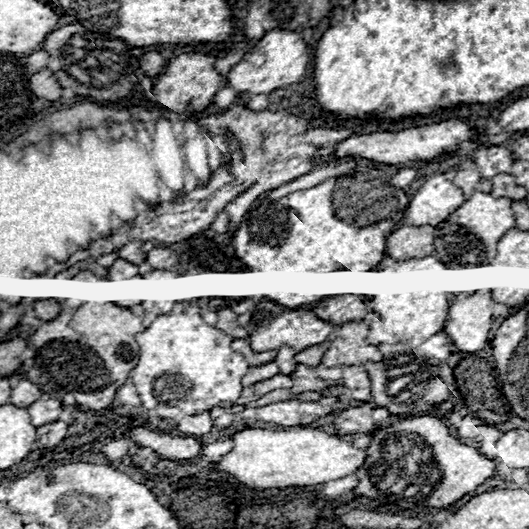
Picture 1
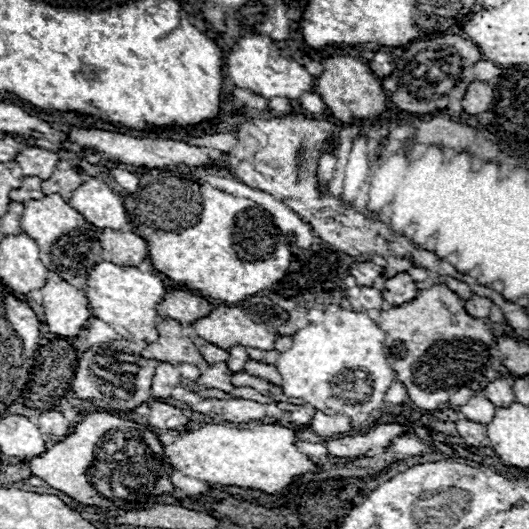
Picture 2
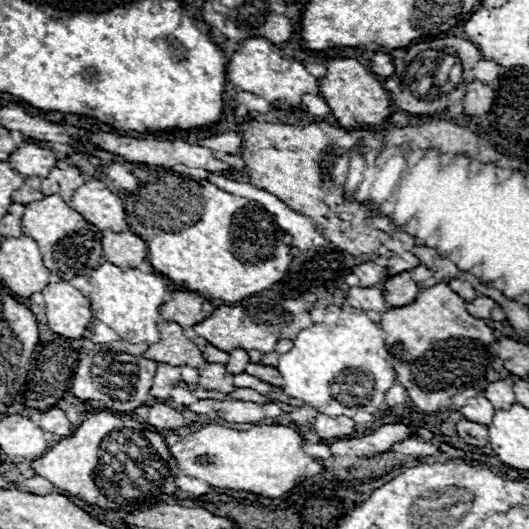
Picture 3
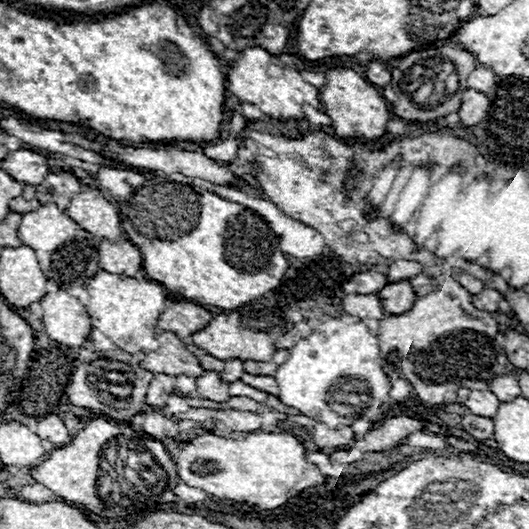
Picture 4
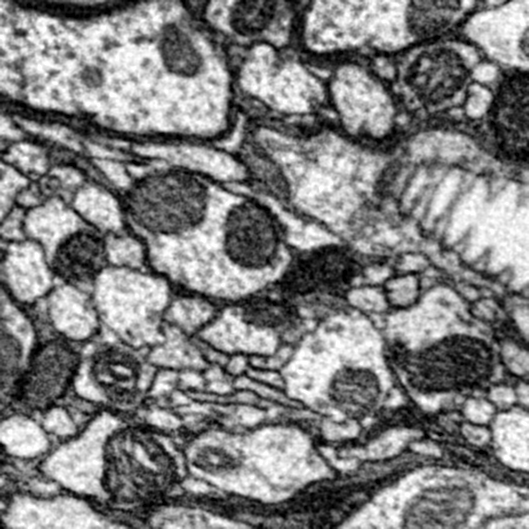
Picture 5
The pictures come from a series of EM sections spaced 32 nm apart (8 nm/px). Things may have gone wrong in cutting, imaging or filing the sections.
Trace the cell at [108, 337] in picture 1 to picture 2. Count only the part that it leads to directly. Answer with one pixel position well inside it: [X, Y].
[435, 347]

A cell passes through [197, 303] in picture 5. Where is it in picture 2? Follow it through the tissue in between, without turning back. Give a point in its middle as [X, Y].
[186, 307]

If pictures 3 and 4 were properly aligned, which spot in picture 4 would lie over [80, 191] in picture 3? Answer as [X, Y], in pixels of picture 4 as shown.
[76, 199]

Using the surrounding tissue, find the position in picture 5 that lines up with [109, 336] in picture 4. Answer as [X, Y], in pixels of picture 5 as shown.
[113, 328]

